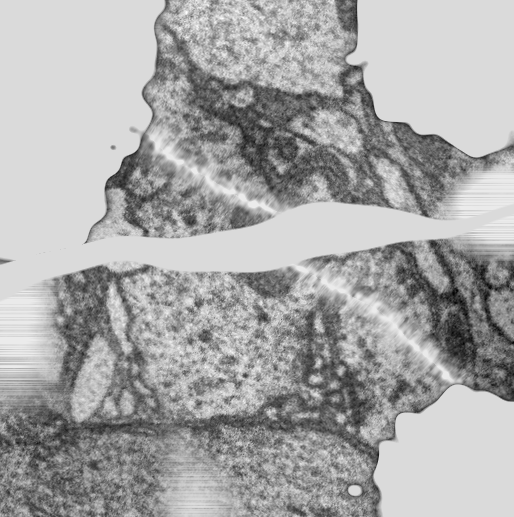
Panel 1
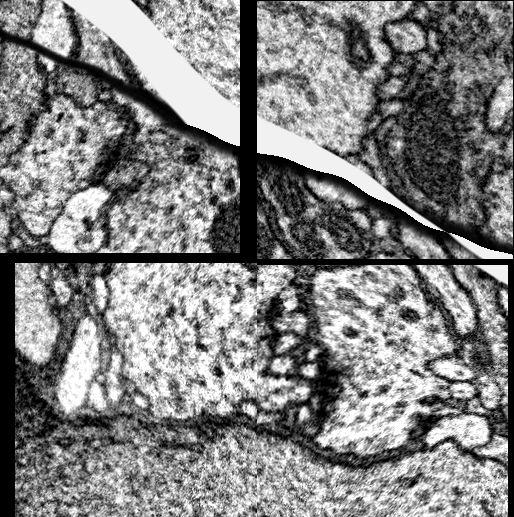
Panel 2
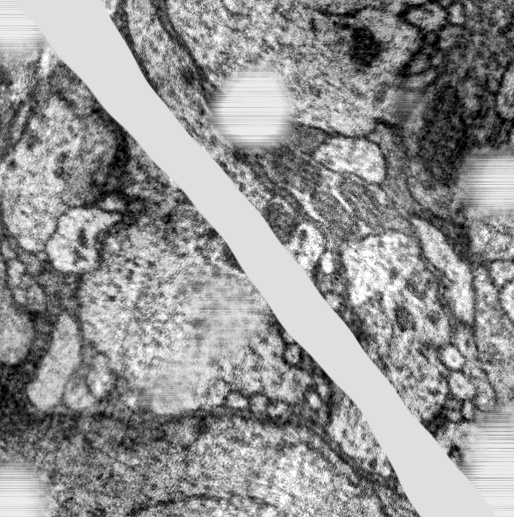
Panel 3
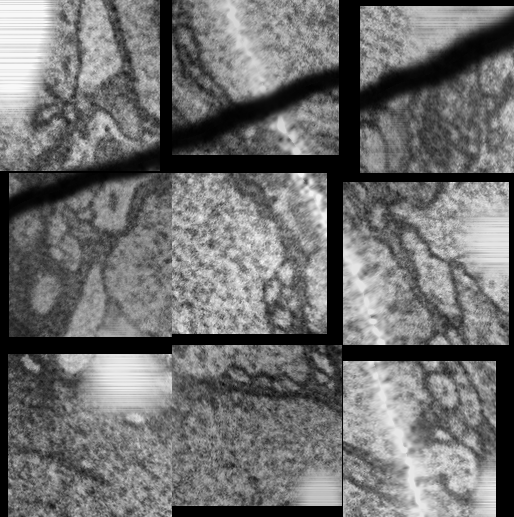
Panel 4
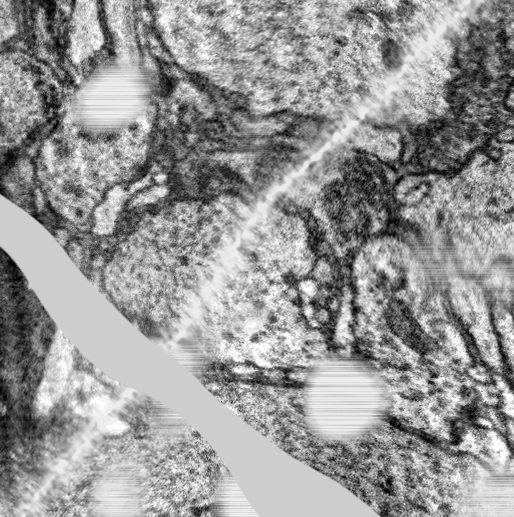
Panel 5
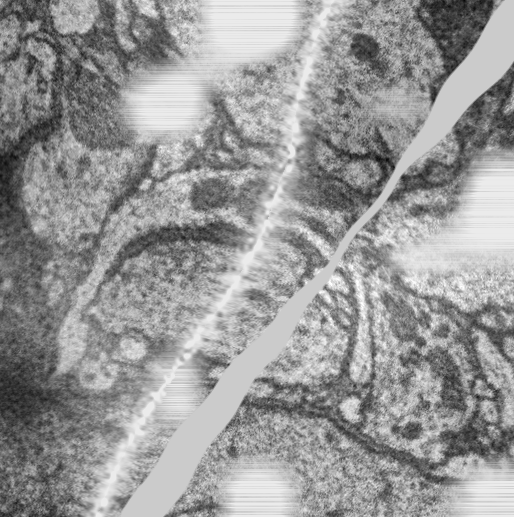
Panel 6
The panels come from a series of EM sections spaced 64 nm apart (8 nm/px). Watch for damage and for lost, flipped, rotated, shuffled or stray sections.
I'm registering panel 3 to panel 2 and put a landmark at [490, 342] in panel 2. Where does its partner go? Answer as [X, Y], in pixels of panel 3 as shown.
[479, 313]

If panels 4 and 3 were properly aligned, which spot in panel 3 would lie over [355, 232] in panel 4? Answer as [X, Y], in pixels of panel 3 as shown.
[381, 229]

